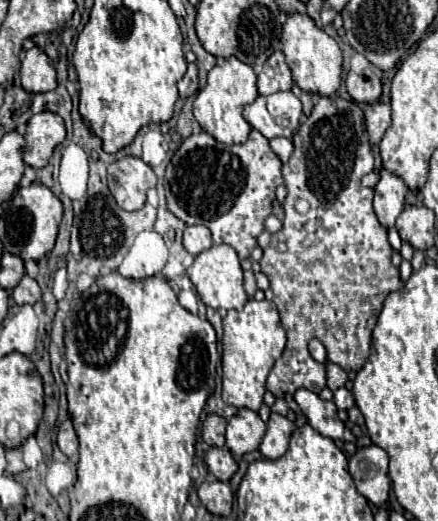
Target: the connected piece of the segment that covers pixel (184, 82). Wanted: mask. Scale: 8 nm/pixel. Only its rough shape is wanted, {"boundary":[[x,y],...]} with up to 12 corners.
{"boundary":[[187,65],[185,77],[177,83],[179,97],[197,93],[197,65]]}

